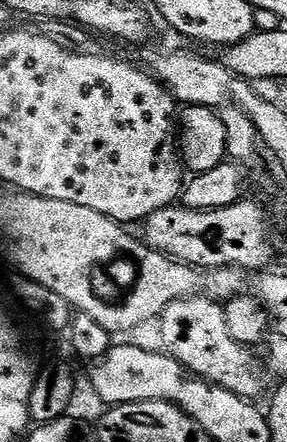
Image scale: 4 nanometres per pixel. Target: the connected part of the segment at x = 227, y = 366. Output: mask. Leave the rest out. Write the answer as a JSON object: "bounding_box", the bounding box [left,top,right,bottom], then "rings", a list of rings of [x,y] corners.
{"bounding_box":[160,296,264,401],"rings":[[[206,296],[185,297],[175,300],[160,318],[160,339],[168,355],[186,366],[191,373],[206,381],[222,386],[239,397],[254,401],[264,389],[264,381],[259,373],[258,363],[247,346],[236,340],[230,328],[230,319],[219,302]]]}

